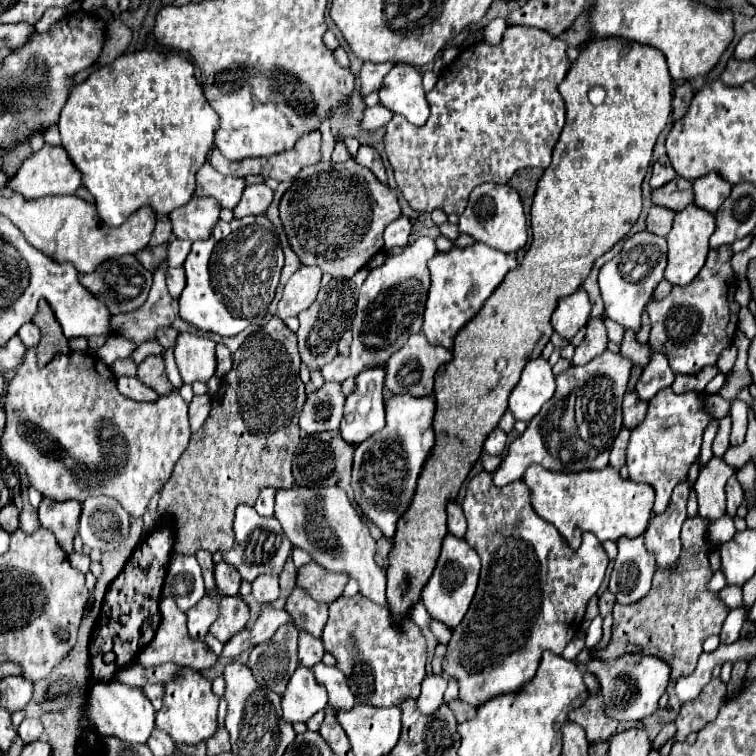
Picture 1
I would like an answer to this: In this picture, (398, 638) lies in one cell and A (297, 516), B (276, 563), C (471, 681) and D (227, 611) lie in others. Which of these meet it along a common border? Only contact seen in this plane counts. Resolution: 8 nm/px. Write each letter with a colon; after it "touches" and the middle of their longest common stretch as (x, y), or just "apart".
A: touches (372, 600)
B: apart
C: apart
D: apart

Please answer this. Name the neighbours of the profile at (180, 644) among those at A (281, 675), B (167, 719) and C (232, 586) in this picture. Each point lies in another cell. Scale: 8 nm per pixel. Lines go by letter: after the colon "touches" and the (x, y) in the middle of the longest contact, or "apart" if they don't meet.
A: apart
B: touches (191, 668)
C: apart

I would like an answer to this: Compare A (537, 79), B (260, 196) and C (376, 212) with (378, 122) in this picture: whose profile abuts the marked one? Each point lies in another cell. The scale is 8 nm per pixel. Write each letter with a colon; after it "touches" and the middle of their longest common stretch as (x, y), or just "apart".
A: touches (388, 122)
B: apart
C: apart

